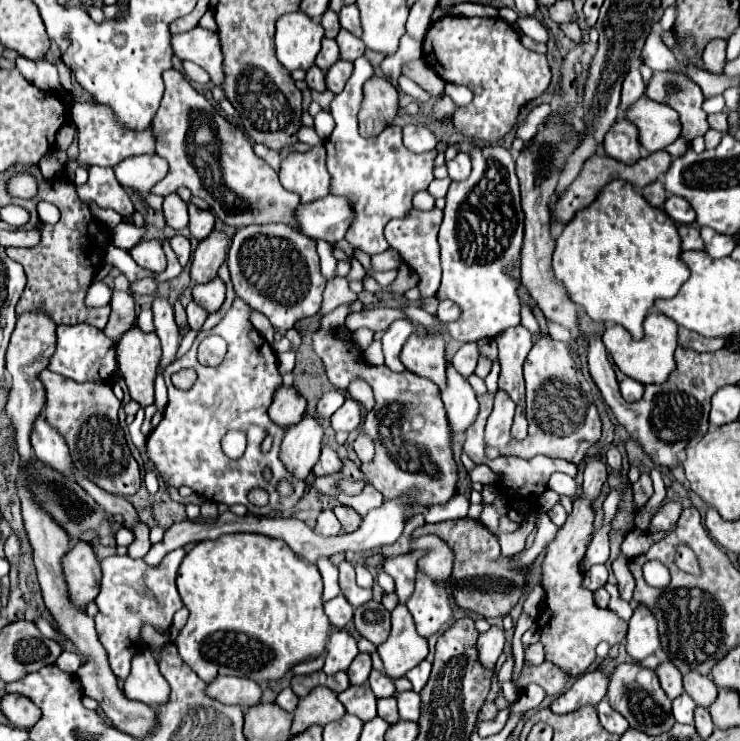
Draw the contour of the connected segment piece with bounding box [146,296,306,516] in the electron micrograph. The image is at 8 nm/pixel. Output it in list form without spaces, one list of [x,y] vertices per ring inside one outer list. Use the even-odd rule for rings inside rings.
[[[236,296],[230,310],[222,316],[222,320],[212,330],[198,332],[192,348],[180,360],[164,368],[168,404],[162,422],[152,430],[146,446],[148,456],[162,474],[162,478],[174,484],[176,488],[190,486],[196,494],[200,494],[206,500],[222,502],[228,506],[244,504],[250,514],[266,516],[268,512],[292,510],[304,496],[306,482],[300,478],[292,478],[292,474],[280,460],[280,442],[284,436],[284,428],[268,418],[268,408],[272,404],[274,390],[282,384],[282,376],[278,370],[276,352],[272,350],[272,346],[270,352],[264,352],[268,350],[268,342],[252,326],[250,314],[252,308]],[[210,334],[218,334],[228,342],[226,358],[218,366],[204,366],[198,362],[198,344],[202,342],[202,338]],[[180,368],[194,368],[198,372],[198,380],[190,390],[178,390],[170,382],[170,376]],[[230,430],[242,430],[248,436],[246,452],[238,460],[228,458],[220,448],[222,436]],[[268,434],[274,436],[274,444],[270,452],[262,452],[260,444]],[[264,468],[270,468],[270,480],[264,478]],[[282,478],[294,482],[294,494],[290,498],[282,498],[276,492],[276,482]],[[252,488],[262,488],[270,494],[268,506],[258,508],[248,502],[248,492]]]

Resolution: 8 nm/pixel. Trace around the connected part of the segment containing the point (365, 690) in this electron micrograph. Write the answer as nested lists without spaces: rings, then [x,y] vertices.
[[[368,684],[350,686],[342,694],[338,694],[338,700],[342,700],[348,714],[354,714],[364,722],[376,718],[376,696]]]

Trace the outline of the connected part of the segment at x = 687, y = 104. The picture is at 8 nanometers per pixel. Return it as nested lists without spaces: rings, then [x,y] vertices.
[[[654,72],[652,80],[648,82],[646,96],[654,102],[664,102],[672,106],[680,114],[684,138],[688,142],[696,136],[704,136],[704,132],[708,130],[706,112],[702,110],[704,98],[700,86],[694,84],[684,72]]]

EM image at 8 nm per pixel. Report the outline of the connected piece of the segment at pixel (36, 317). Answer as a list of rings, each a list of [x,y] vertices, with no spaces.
[[[28,312],[18,316],[16,328],[12,332],[12,340],[6,352],[6,370],[10,374],[10,398],[6,404],[6,412],[14,422],[16,428],[16,442],[18,442],[18,452],[22,460],[30,460],[34,456],[32,446],[30,446],[30,432],[32,432],[32,422],[40,414],[46,402],[46,390],[44,384],[38,380],[38,374],[46,368],[50,356],[54,354],[54,336],[56,324],[46,316],[46,312]]]

